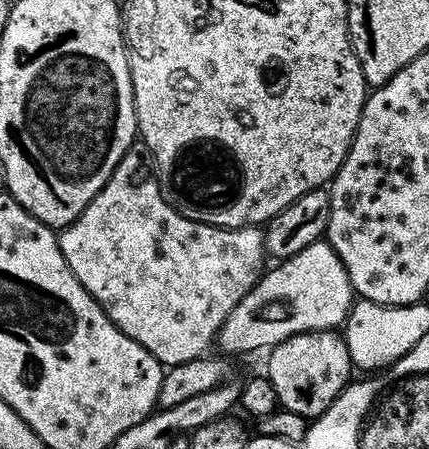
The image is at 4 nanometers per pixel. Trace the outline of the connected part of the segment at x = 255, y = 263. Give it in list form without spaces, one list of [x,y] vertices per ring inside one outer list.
[[[132,150],[126,152],[121,158],[121,162],[117,162],[117,166],[113,170],[109,182],[105,182],[103,189],[92,198],[89,206],[85,206],[82,214],[73,223],[67,225],[66,228],[58,233],[59,245],[61,246],[61,254],[65,254],[65,262],[69,262],[69,270],[73,270],[77,282],[81,282],[81,286],[85,286],[87,293],[103,307],[108,318],[130,340],[137,342],[145,350],[149,350],[149,354],[153,354],[153,358],[157,358],[160,364],[164,366],[184,364],[190,360],[197,359],[198,356],[204,355],[210,349],[207,347],[210,344],[212,347],[216,343],[225,318],[229,318],[229,310],[233,310],[233,306],[237,306],[237,302],[241,302],[241,298],[245,298],[245,294],[249,294],[251,287],[259,283],[259,277],[265,268],[265,263],[263,264],[263,260],[265,261],[263,232],[255,226],[245,228],[218,228],[217,226],[209,226],[208,224],[202,224],[196,220],[185,218],[161,194],[158,179],[153,175],[144,153],[142,151],[139,151],[139,153],[138,151]]]

